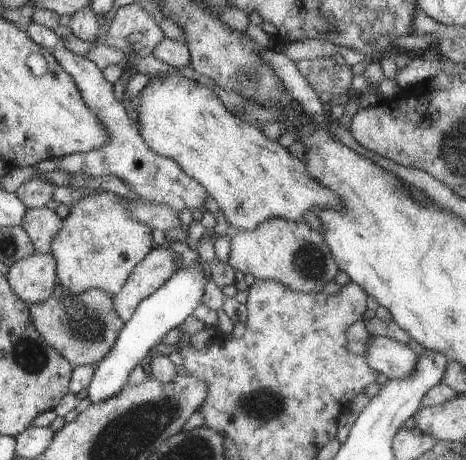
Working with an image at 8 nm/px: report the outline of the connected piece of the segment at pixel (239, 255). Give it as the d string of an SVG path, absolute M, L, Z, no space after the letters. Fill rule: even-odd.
M272 217L256 225L254 230L231 232L231 251L227 262L235 271L252 274L256 279L272 279L293 291L320 293L340 271L334 262L323 234L304 221L296 222Z

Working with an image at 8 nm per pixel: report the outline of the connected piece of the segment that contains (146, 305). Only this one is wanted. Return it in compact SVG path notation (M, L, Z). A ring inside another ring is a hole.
M200 258L187 270L179 268L154 294L147 296L135 310L132 318L125 323L109 354L99 362L91 383L87 386L89 399L97 403L117 395L127 383L128 375L141 360L158 345L164 335L180 325L201 304L206 278Z

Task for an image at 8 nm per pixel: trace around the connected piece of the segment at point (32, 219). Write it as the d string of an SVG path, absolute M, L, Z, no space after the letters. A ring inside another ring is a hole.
M48 207L29 208L24 213L22 226L33 239L36 252L46 254L51 252L53 236L57 234L62 226L63 219Z

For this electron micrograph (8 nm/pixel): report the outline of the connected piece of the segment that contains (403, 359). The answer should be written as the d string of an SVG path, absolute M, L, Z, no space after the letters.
M375 336L369 340L366 351L367 363L376 372L385 374L388 379L407 377L415 368L418 355L407 344L388 337Z

